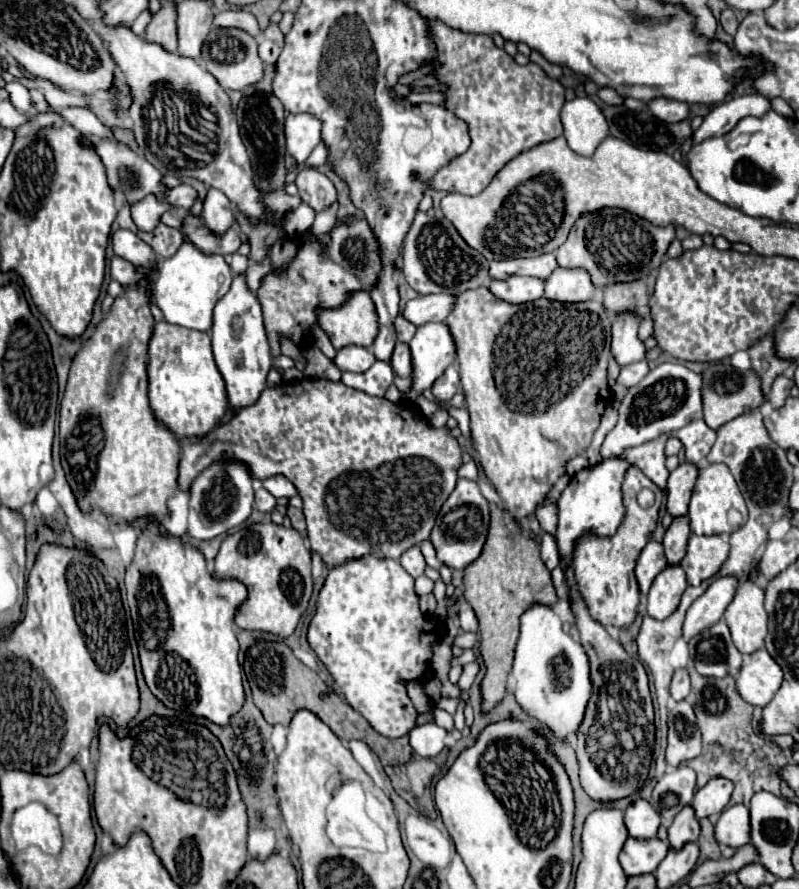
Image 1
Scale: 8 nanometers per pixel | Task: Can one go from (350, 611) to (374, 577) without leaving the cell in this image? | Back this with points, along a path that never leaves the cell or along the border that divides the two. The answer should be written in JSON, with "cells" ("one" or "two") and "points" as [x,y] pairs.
{"cells":"one","points":[[360,598]]}

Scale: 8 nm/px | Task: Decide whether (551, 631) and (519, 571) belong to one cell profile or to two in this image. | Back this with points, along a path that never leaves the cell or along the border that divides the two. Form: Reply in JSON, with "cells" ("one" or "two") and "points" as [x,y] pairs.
{"cells":"two","points":[[517,644],[520,634],[520,619],[524,611],[527,611],[528,607],[535,606],[536,603],[553,607]]}

